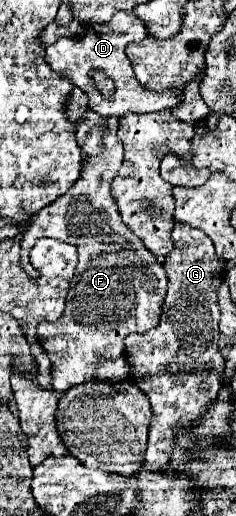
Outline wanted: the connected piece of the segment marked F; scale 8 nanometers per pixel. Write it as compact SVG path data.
M118 116L106 120L106 132L102 136L104 152L98 156L86 156L76 184L56 202L42 208L22 236L20 266L32 279L37 279L39 272L30 264L28 254L38 238L52 236L78 248L78 266L70 284L64 316L58 322L38 324L38 342L50 356L52 384L58 392L94 380L94 366L106 358L120 358L128 334L144 334L154 328L160 322L168 290L164 266L152 252L148 252L138 236L122 224L120 214L116 212L116 202L110 194L110 182L114 180L124 154L116 136L118 120Z

